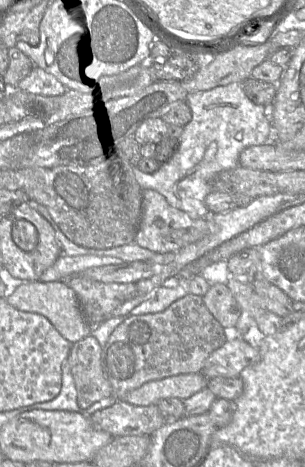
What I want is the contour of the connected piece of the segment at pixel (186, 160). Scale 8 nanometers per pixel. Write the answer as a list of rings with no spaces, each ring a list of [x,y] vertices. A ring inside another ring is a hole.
[[[234,82],[211,90],[190,93],[186,97],[186,102],[191,109],[192,118],[183,127],[175,154],[153,173],[142,172],[133,165],[132,173],[142,190],[155,190],[174,208],[184,211],[193,219],[202,219],[209,213],[205,205],[205,197],[209,193],[209,181],[217,173],[240,166],[239,155],[245,148],[266,144],[271,122],[265,116],[265,107],[253,103],[247,97],[242,83]]]

